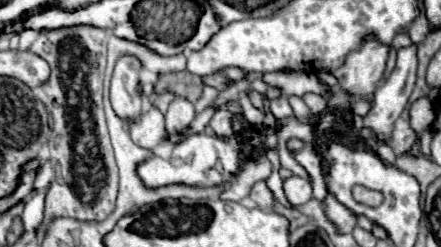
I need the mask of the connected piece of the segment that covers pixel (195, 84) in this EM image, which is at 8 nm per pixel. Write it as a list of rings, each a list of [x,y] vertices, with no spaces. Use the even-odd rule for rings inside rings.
[[[184,70],[184,72],[160,76],[154,90],[156,92],[172,92],[176,96],[188,98],[190,102],[196,102],[202,94],[202,82],[200,82],[200,76],[194,76],[188,70]]]

